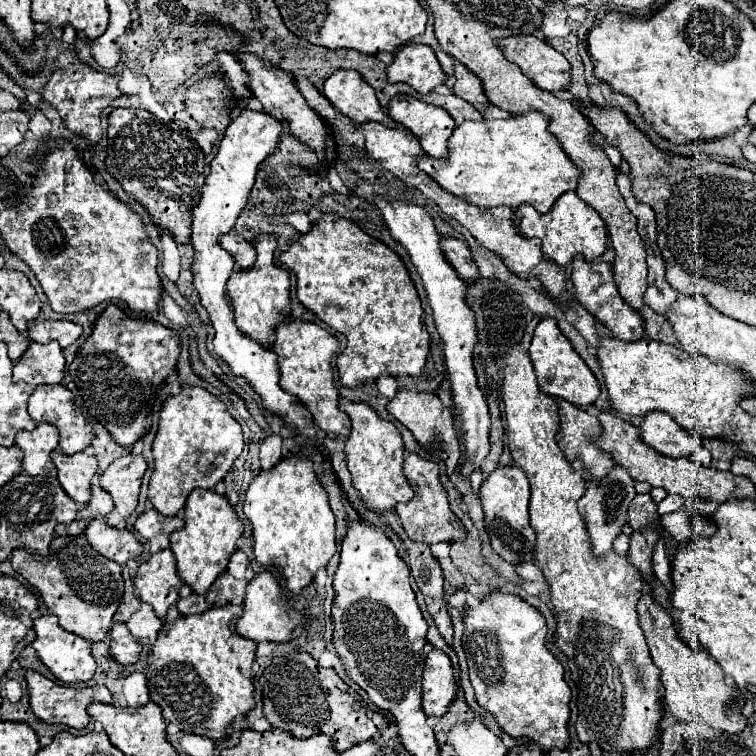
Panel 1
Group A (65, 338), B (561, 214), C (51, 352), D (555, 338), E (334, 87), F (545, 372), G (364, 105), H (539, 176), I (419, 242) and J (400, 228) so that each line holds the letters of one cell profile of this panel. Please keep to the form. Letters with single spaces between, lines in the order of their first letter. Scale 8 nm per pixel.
A
B
C
D F
E G
H
I J

